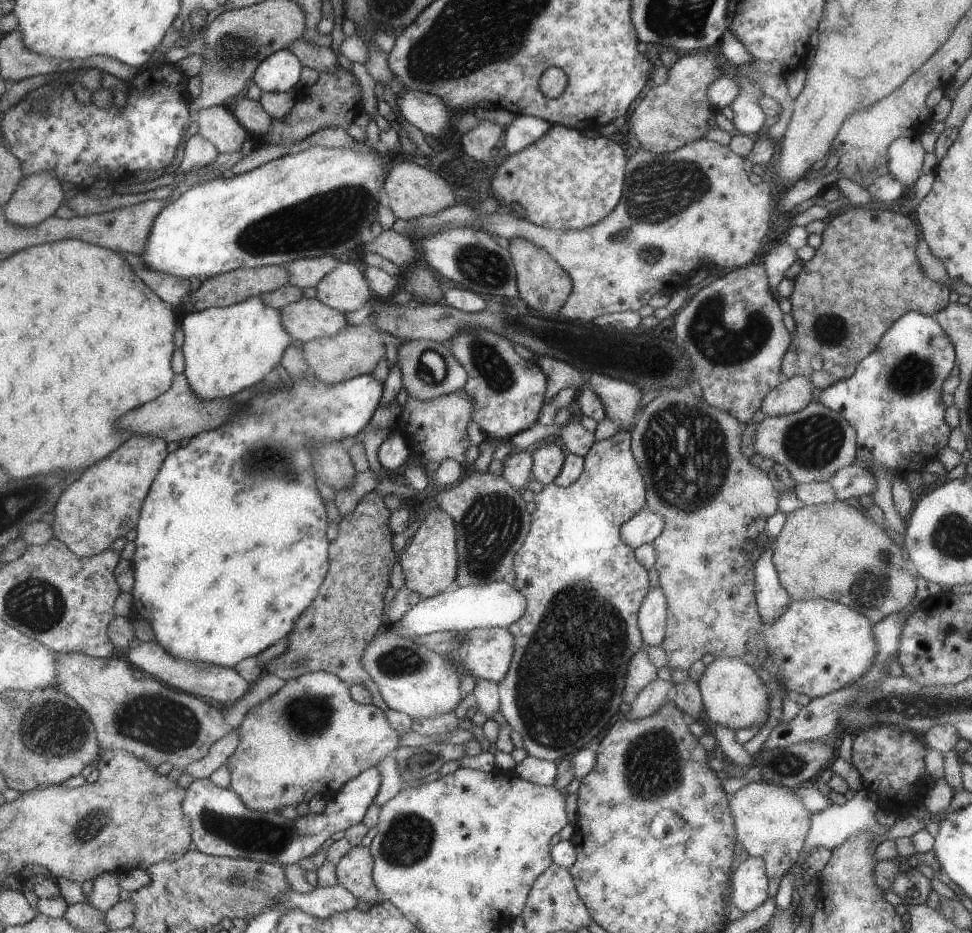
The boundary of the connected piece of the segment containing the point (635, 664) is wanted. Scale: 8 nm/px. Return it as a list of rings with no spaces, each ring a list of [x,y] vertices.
[[[640,649],[636,652],[631,664],[628,667],[628,678],[626,679],[626,692],[624,700],[628,704],[632,704],[636,700],[636,696],[643,691],[648,684],[657,679],[656,666],[650,662],[647,651]]]

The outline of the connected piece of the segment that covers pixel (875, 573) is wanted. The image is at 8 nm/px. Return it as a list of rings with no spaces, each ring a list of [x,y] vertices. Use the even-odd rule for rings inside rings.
[[[836,500],[832,503],[804,505],[787,514],[773,546],[772,562],[780,579],[780,586],[792,600],[798,602],[828,599],[836,601],[867,616],[873,625],[882,618],[904,610],[916,596],[916,582],[904,570],[902,547],[898,546],[876,522],[866,518],[853,502]]]

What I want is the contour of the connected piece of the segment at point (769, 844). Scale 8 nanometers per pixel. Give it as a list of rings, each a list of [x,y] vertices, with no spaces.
[[[759,781],[744,786],[732,795],[732,809],[735,810],[742,850],[750,857],[766,860],[768,876],[772,878],[780,878],[792,870],[799,862],[813,818],[803,798],[791,788]]]

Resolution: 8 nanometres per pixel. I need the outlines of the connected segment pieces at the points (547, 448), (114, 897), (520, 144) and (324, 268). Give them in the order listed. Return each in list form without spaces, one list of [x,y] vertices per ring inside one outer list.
[[[546,442],[533,447],[532,451],[532,479],[546,485],[552,483],[563,470],[563,463],[566,460],[564,453],[554,443]]]
[[[108,872],[101,875],[94,882],[93,891],[91,896],[87,898],[86,903],[108,914],[125,897],[119,874]]]
[[[516,115],[512,123],[505,129],[504,144],[508,150],[507,154],[510,156],[523,151],[524,148],[546,135],[550,128],[552,128],[552,123],[542,118]]]
[[[321,256],[314,258],[298,259],[284,264],[284,268],[290,272],[288,284],[299,286],[301,289],[317,286],[318,282],[330,274],[343,259],[333,256]]]

